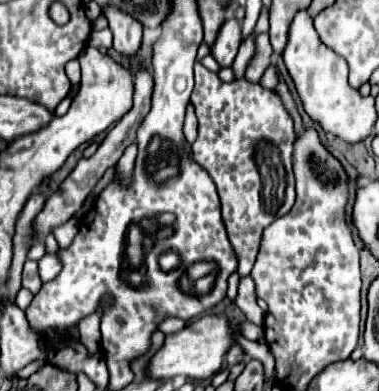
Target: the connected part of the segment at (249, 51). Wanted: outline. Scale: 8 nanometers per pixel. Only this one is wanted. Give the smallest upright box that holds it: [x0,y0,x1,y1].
[231,34,255,78]

